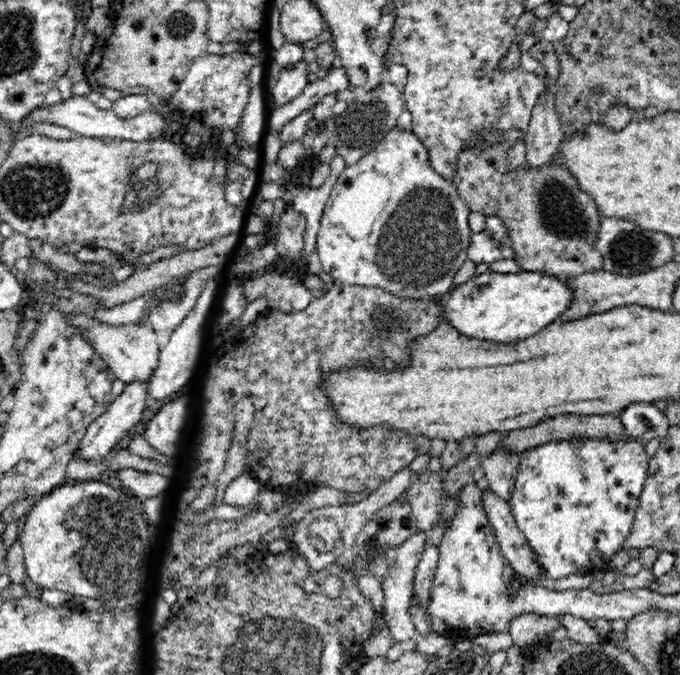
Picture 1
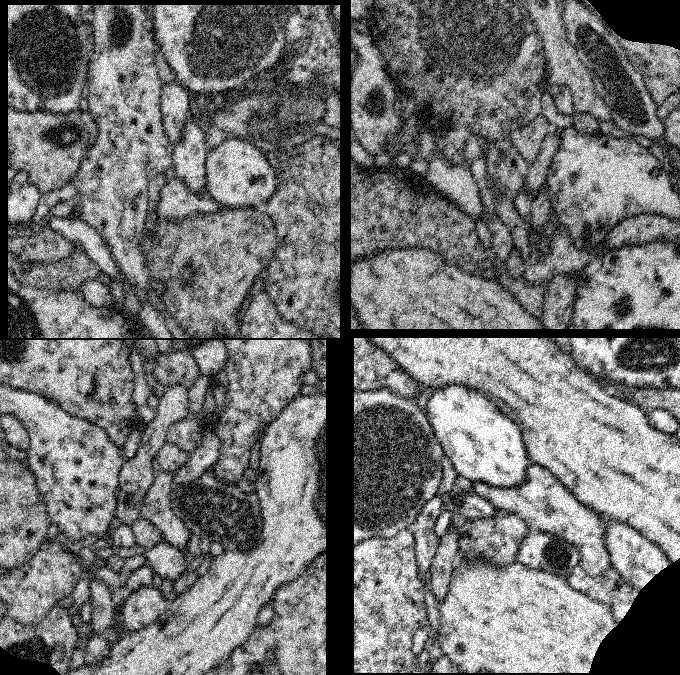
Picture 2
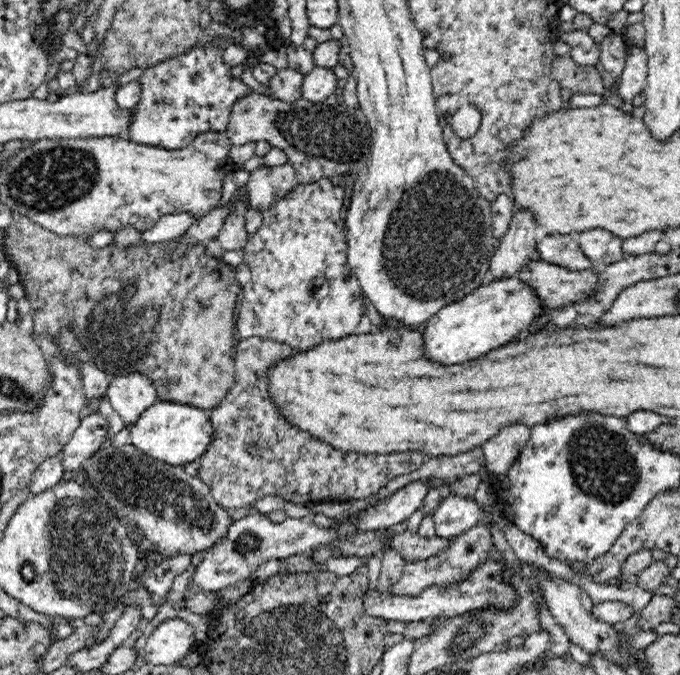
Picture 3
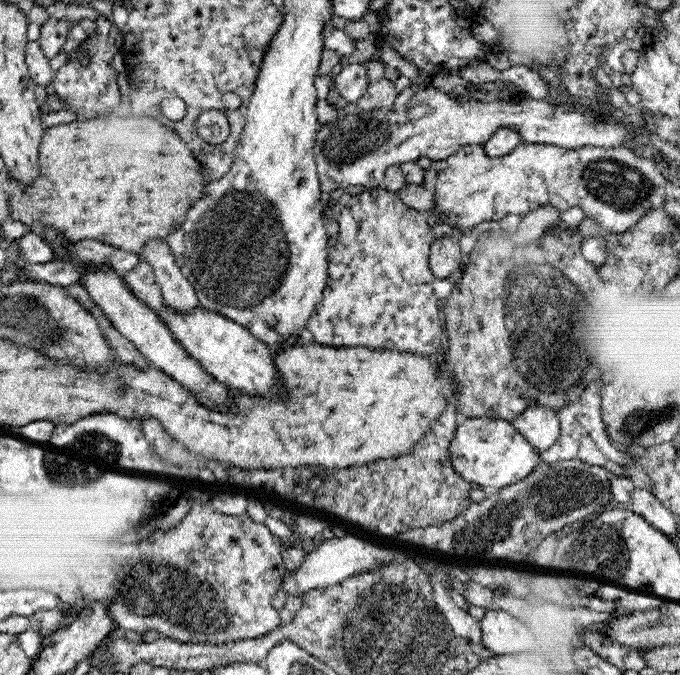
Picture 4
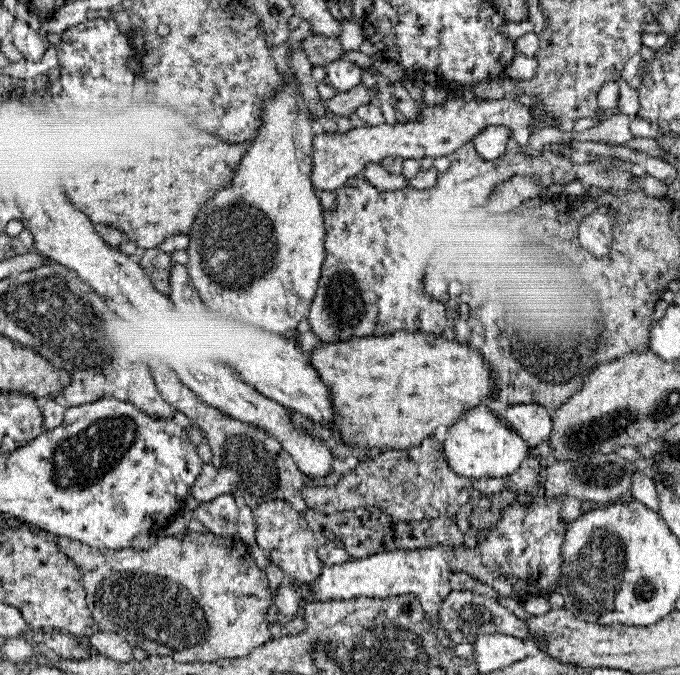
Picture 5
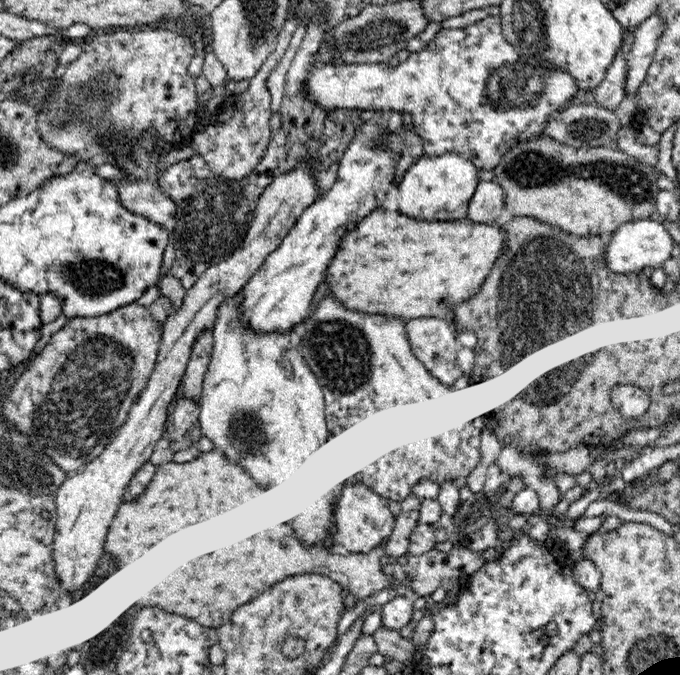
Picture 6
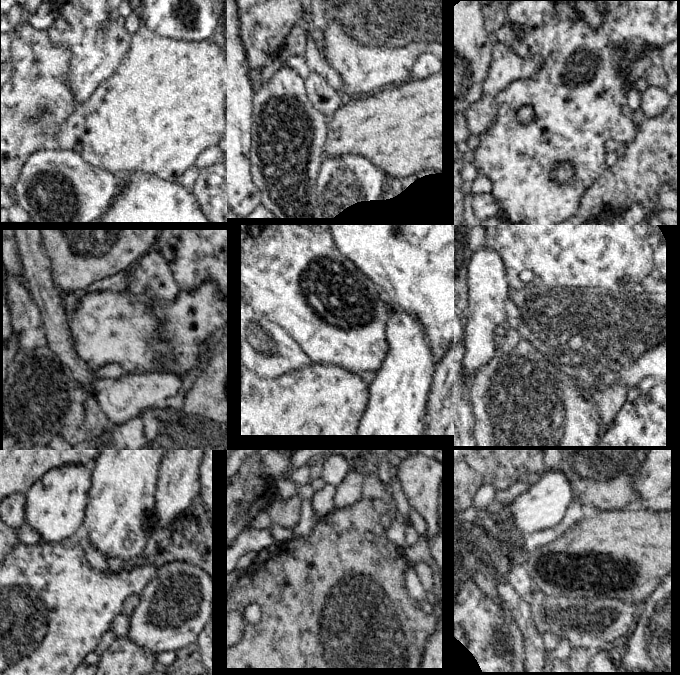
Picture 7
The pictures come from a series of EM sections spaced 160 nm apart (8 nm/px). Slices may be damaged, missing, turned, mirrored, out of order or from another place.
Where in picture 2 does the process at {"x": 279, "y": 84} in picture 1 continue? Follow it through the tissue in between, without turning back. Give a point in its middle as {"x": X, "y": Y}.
{"x": 167, "y": 560}

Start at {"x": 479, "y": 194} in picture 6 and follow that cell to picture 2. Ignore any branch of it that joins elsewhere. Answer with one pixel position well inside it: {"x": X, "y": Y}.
{"x": 177, "y": 198}

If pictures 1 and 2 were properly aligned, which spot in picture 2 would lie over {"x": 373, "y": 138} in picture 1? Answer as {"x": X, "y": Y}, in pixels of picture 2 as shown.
{"x": 266, "y": 534}

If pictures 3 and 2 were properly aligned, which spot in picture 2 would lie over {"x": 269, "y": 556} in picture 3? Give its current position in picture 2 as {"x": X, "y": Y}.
{"x": 401, "y": 105}

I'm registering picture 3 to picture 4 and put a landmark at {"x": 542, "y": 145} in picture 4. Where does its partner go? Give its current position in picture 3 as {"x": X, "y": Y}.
{"x": 136, "y": 140}

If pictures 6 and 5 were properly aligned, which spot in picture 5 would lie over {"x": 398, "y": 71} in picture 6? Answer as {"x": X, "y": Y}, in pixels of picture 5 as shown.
{"x": 460, "y": 571}

